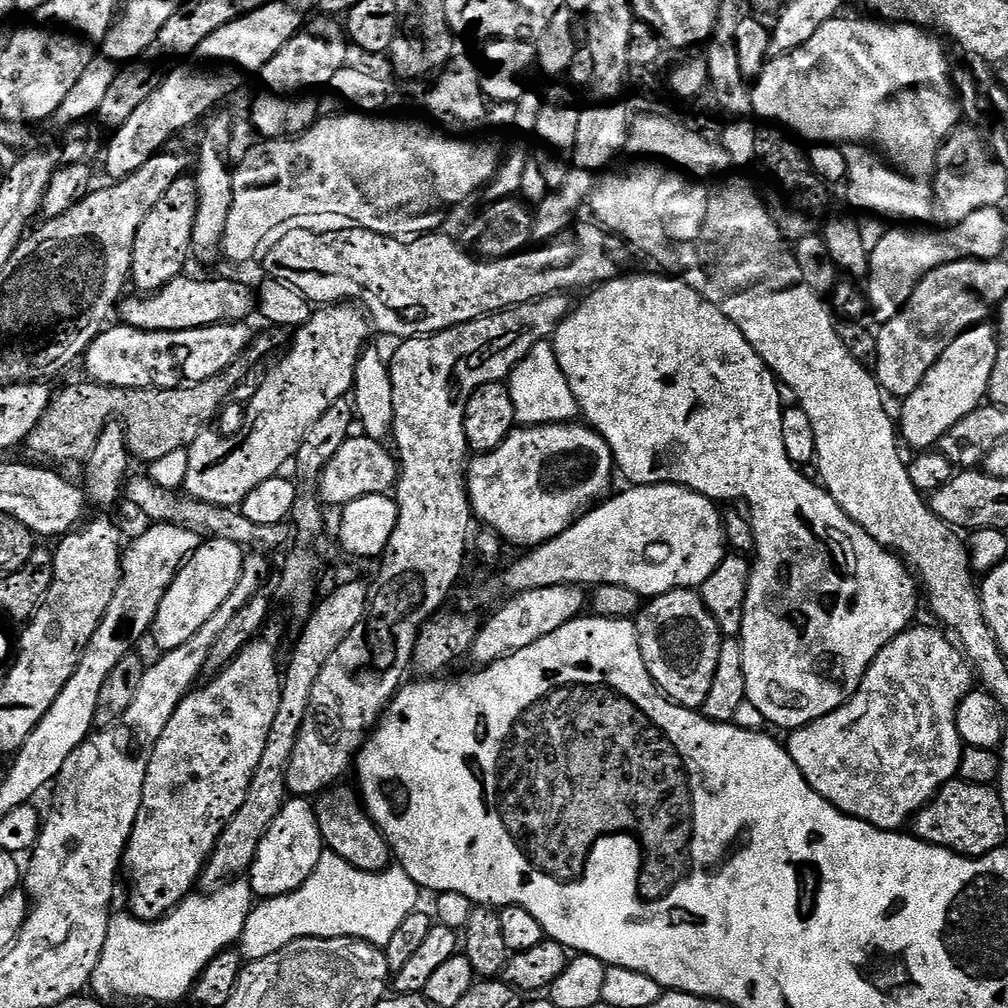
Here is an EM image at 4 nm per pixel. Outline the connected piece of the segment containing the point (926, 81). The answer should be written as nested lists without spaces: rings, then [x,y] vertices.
[[[837,18],[826,22],[826,26],[821,26],[814,33],[814,38],[810,38],[810,42],[806,42],[806,46],[798,46],[798,50],[789,52],[786,56],[769,59],[768,63],[760,71],[760,75],[755,77],[754,80],[752,111],[757,117],[765,116],[768,119],[765,121],[775,122],[793,133],[801,132],[806,139],[812,140],[811,142],[836,145],[846,158],[846,166],[848,167],[846,189],[848,188],[848,196],[852,199],[853,206],[857,208],[857,210],[855,209],[857,213],[873,212],[876,216],[885,216],[888,220],[894,220],[890,222],[928,220],[931,218],[932,212],[934,216],[934,209],[936,208],[936,197],[934,195],[936,159],[941,146],[944,145],[944,141],[956,131],[961,123],[962,104],[958,99],[954,83],[954,68],[948,65],[948,56],[944,53],[943,46],[931,36],[931,34],[933,35],[931,31],[925,30],[923,27],[907,22],[844,19]]]

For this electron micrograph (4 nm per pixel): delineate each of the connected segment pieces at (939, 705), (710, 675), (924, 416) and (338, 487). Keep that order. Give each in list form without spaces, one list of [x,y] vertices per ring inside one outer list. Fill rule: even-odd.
[[[909,626],[905,632],[898,634],[876,655],[874,662],[866,670],[866,674],[862,678],[858,690],[841,708],[834,710],[830,714],[826,714],[822,718],[818,718],[814,722],[810,722],[804,728],[795,729],[789,735],[792,737],[786,740],[786,747],[790,758],[794,758],[798,770],[802,770],[806,782],[810,782],[810,786],[819,796],[829,800],[839,812],[844,812],[848,816],[858,818],[870,826],[881,828],[887,832],[895,832],[903,829],[915,817],[917,812],[922,811],[931,800],[935,800],[936,794],[942,785],[957,779],[960,770],[960,759],[964,753],[965,745],[958,734],[956,715],[958,714],[958,706],[974,688],[974,673],[959,647],[939,627],[936,627],[937,629],[916,627]]]
[[[676,588],[672,592],[667,592],[661,596],[651,597],[641,607],[640,611],[634,617],[636,625],[636,633],[638,634],[638,646],[642,650],[642,662],[646,662],[646,670],[650,674],[650,678],[656,683],[656,687],[668,697],[674,704],[679,704],[681,708],[690,708],[693,710],[703,709],[706,702],[706,694],[710,694],[710,686],[714,686],[714,670],[718,670],[718,654],[722,643],[722,633],[720,627],[714,622],[712,615],[706,610],[706,606],[702,602],[699,591],[691,588]]]
[[[988,322],[976,324],[970,330],[958,334],[958,338],[954,338],[954,342],[942,350],[942,358],[938,358],[938,362],[926,370],[926,378],[918,382],[909,396],[903,397],[900,420],[898,416],[898,436],[912,450],[935,449],[950,426],[962,422],[966,414],[985,403],[990,374],[994,374],[994,362],[1002,347],[997,329],[990,325]]]
[[[356,434],[349,438],[330,458],[330,466],[320,475],[318,496],[325,505],[337,504],[343,506],[358,498],[367,496],[382,496],[391,493],[398,479],[398,460],[391,451],[384,449],[379,440],[371,440],[369,436]],[[328,503],[328,504],[327,504]]]

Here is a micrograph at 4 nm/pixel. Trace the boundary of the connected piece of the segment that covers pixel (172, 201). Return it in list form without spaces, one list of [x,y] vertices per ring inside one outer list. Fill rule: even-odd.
[[[185,174],[172,183],[170,190],[162,194],[154,210],[146,214],[146,222],[138,226],[138,234],[134,238],[134,254],[132,255],[132,274],[130,284],[137,293],[151,294],[162,290],[174,278],[185,275],[184,268],[190,261],[192,251],[192,235],[194,234],[194,218],[198,214],[198,190],[195,179]]]

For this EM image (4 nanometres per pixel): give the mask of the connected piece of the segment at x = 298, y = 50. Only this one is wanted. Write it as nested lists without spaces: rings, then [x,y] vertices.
[[[336,18],[319,19],[313,24],[305,23],[297,36],[290,38],[290,42],[286,42],[286,46],[282,46],[282,50],[278,50],[278,54],[274,54],[274,58],[270,58],[270,62],[266,62],[266,66],[258,73],[260,88],[264,93],[252,104],[252,124],[261,132],[261,137],[269,140],[295,138],[308,131],[321,115],[316,95],[323,88],[327,89],[334,74],[338,74],[338,70],[342,70],[349,63],[350,41],[345,25]]]

